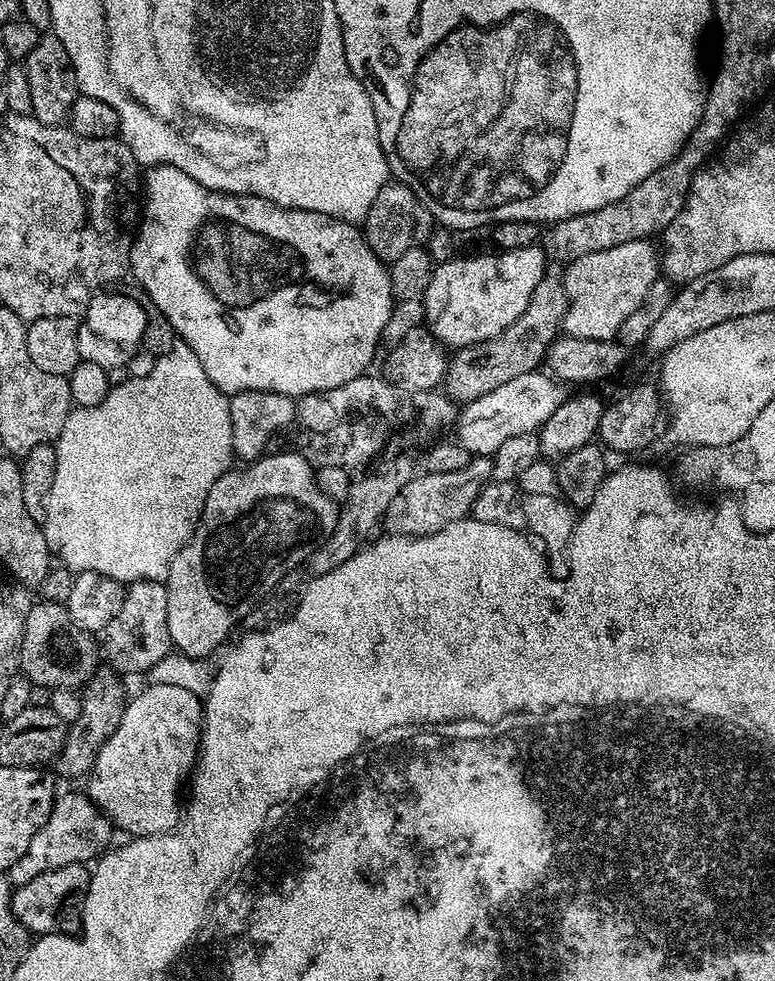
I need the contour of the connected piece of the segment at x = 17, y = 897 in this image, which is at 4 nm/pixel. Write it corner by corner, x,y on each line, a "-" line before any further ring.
87,863
58,866
58,870
46,870
31,882
19,885
14,892
14,916
24,928
36,932
37,937
49,936
51,932
72,934
77,931
78,917
88,895
90,868

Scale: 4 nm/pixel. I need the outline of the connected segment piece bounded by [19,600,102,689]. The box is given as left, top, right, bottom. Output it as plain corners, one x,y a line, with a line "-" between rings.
48,600
45,604
40,602
33,603
30,614
26,618
26,626
24,627
24,637
22,638
22,646
20,647
19,667
22,672
32,680
33,684
41,684
47,688
74,688
79,689
88,683
88,679
96,673
101,667
102,662
94,662
94,652
102,652
101,645
98,643
97,637
93,633
82,629
84,638
80,638
78,644
78,658
80,654
90,654
86,656
86,660
78,660
74,656
74,668
72,664
62,664
64,660
58,660
60,654
50,654
50,638
54,636
54,630
62,626
62,622
66,620
64,615
68,613
67,607
63,603
55,604
54,601

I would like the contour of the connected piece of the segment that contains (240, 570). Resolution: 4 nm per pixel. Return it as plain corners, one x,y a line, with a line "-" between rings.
299,451
292,452
276,452
265,454
258,460
251,461
247,466
233,467
226,474
222,474
222,478
218,478
218,482
214,482
214,486
210,486
210,494
206,498
206,506
200,511
200,521
196,523
194,534
188,540
187,544
182,546
182,550
178,550
178,554
174,558
174,562
168,571
168,579
166,587
168,589
168,605
166,606
166,622
170,630
170,638
172,639
172,648
177,653
184,653
185,656
191,657
211,657
216,647
227,638
232,632
232,627
236,623
243,621
248,613
256,607
257,598
263,597
272,591
274,586
278,586
278,582
282,582
282,578
286,578
286,574
290,574
290,570
294,570
294,566
302,563
315,548
318,548
322,542
326,542
326,538
330,538
330,534
334,534
336,523
340,517
340,509
337,501
334,501
320,488
317,480
317,469

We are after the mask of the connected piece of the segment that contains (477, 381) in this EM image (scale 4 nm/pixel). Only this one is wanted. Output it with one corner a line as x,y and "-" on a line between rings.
549,267
545,271
526,310
522,310
520,317
510,326
506,326
502,334
451,353
442,388
443,391
448,391
450,399
457,400
457,405
474,402
482,398
482,394
498,390
498,386
519,378
521,374
535,372
545,363
548,348
561,335
564,315
568,309
564,273
559,267
556,268

